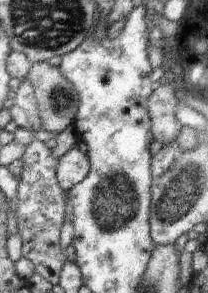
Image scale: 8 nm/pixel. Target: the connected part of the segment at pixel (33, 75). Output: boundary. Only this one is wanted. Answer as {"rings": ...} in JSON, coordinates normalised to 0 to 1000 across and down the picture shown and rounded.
{"rings":[[[163,215],[139,266],[168,297],[202,444],[269,464],[346,430],[385,334],[279,225]]]}

